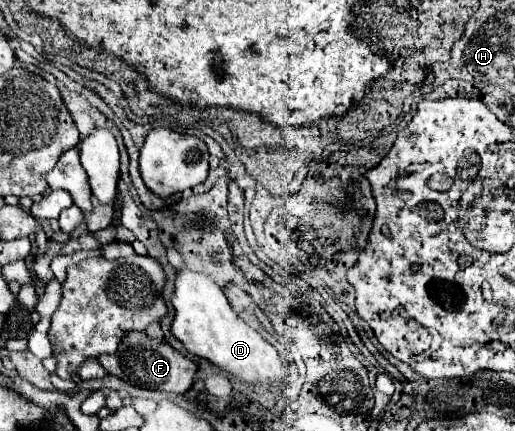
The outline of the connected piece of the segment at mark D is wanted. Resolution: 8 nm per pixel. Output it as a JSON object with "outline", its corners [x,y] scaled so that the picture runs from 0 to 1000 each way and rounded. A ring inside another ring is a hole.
{"outline":[[[365,619],[346,624],[330,703],[342,722],[334,745],[334,777],[350,787],[373,824],[396,828],[474,884],[509,889],[544,884],[551,875],[551,847],[536,810],[454,726],[431,671],[412,652],[412,643],[369,629]]]}

